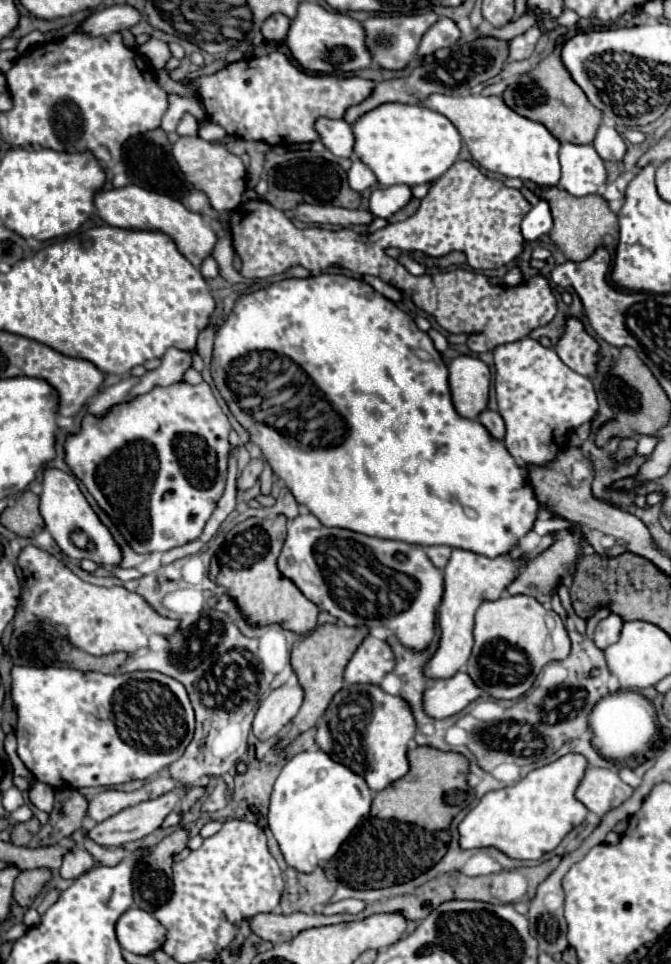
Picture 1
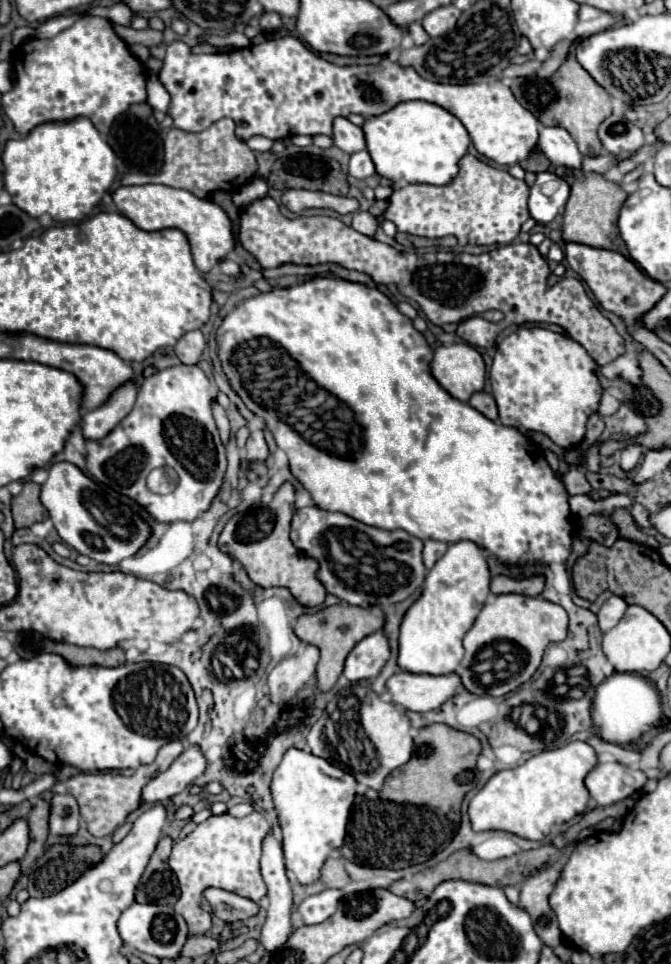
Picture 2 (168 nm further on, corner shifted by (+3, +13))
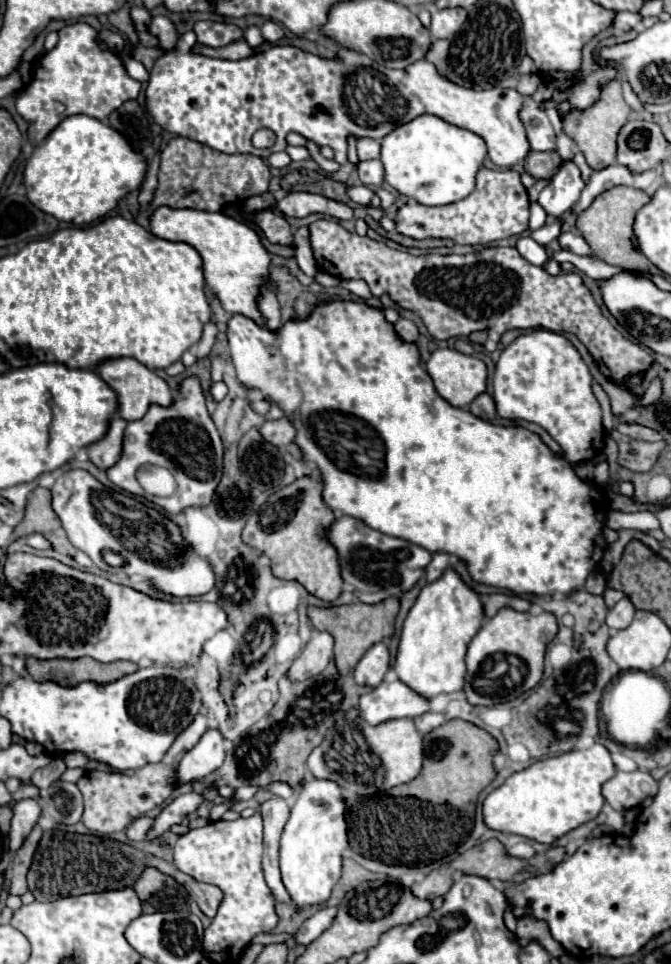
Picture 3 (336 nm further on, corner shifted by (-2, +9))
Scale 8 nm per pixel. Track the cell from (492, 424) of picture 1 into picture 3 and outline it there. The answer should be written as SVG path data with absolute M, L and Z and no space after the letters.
M482 393L478 395L472 403L470 403L470 411L480 417L480 419L486 419L486 421L494 421L498 417L496 413L496 403L494 399L488 395L488 393Z

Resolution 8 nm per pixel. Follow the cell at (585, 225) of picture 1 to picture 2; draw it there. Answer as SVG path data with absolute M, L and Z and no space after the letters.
M533 149L531 157L519 163L525 171L555 171L561 177L565 177L571 185L571 197L567 201L565 213L563 213L563 239L565 241L575 241L575 243L583 243L589 247L597 247L597 249L611 249L611 251L619 251L623 255L627 255L625 243L621 241L619 229L617 229L617 213L621 211L621 205L625 203L627 191L613 181L607 181L603 175L599 173L585 173L581 169L575 169L575 173L571 169L557 169L539 149Z

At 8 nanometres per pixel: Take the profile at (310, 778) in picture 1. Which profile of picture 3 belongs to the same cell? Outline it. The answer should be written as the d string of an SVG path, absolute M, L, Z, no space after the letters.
M316 779L304 781L298 799L290 811L290 819L284 827L282 841L280 841L280 871L282 881L296 905L320 905L330 897L332 887L336 885L342 869L342 851L348 847L348 835L346 835L346 801L342 795L342 787L336 781L330 779Z

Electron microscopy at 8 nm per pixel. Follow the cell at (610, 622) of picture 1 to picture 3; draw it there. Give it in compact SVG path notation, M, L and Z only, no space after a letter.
M624 597L624 599L620 599L620 601L608 611L608 615L606 615L606 625L608 625L610 629L616 629L616 631L618 631L618 629L624 629L624 627L628 627L628 625L632 623L634 613L636 613L634 605L630 603L628 597Z

